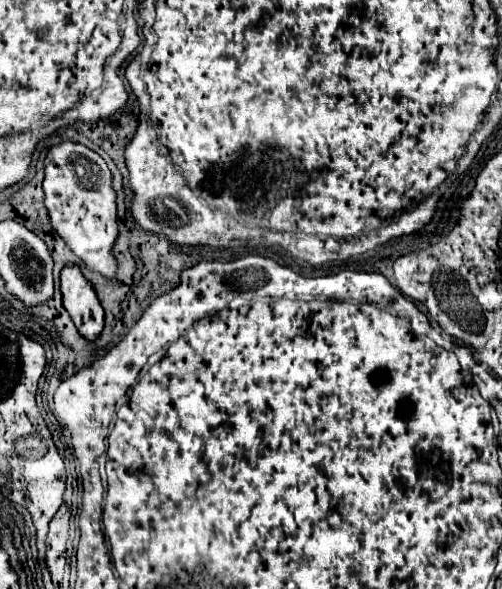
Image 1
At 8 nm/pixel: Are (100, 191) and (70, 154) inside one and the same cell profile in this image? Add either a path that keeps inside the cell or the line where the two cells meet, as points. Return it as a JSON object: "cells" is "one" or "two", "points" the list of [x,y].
{"cells":"one","points":[[88,170]]}

